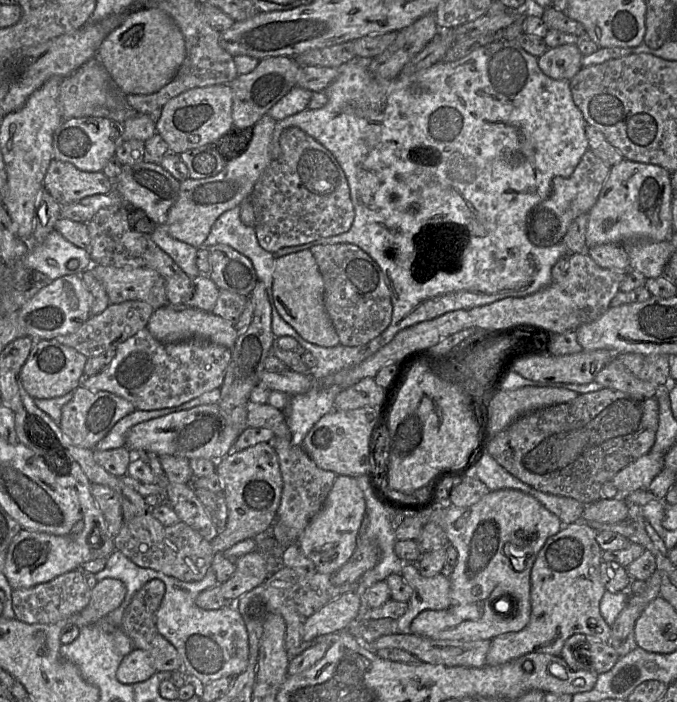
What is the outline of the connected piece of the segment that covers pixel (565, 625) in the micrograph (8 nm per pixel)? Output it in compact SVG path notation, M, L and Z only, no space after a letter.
M574 522L564 525L558 533L546 540L537 555L530 575L530 621L520 631L505 633L490 640L487 665L505 664L532 652L560 656L565 641L574 634L585 634L595 640L609 643L611 628L600 613L600 601L606 590L600 576L600 564L604 551L596 541L597 533L587 523Z

